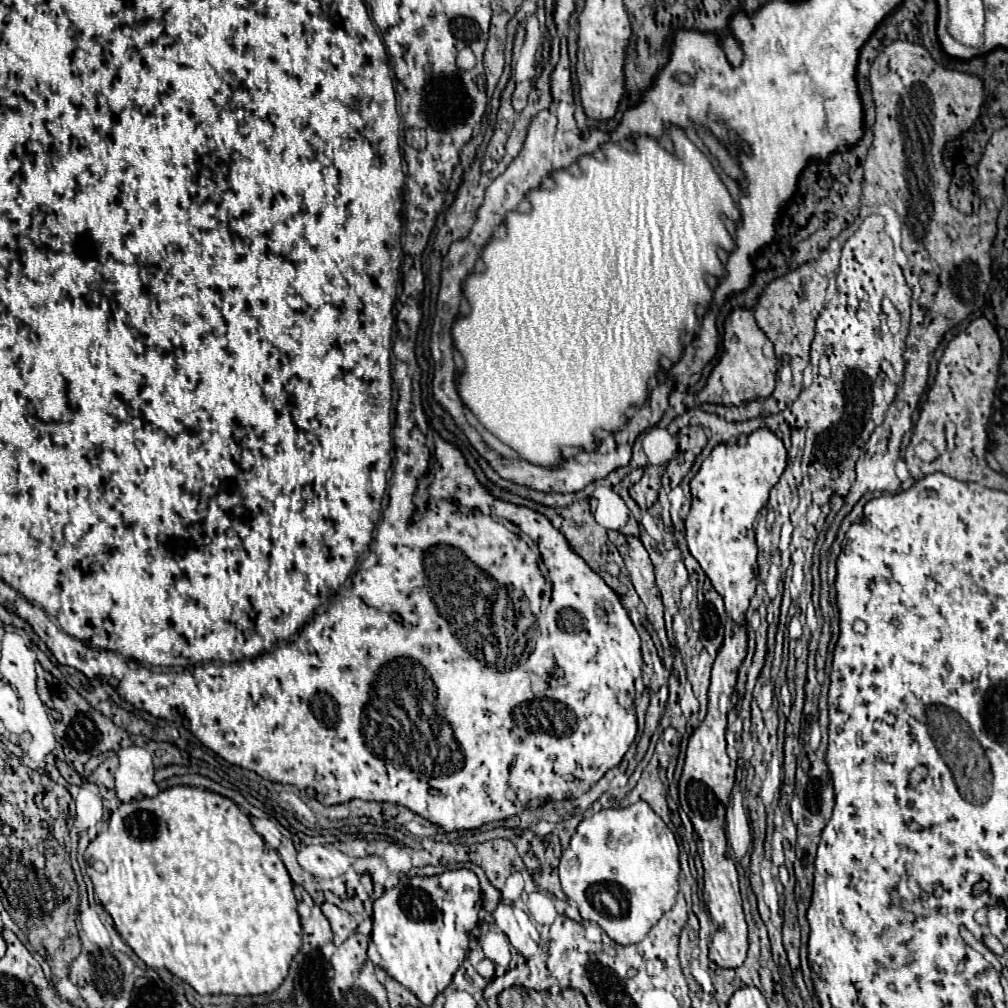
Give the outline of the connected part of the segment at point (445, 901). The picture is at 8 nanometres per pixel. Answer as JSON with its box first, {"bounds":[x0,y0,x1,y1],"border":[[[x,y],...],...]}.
{"bounds":[372,870,482,1006],"border":[[[448,870],[438,876],[414,876],[406,884],[386,890],[374,902],[372,942],[382,956],[382,968],[416,998],[432,1006],[434,998],[450,986],[466,958],[470,932],[478,926],[482,892],[472,870]]]}

